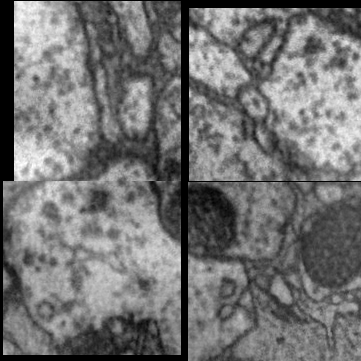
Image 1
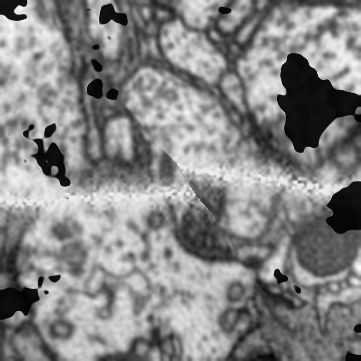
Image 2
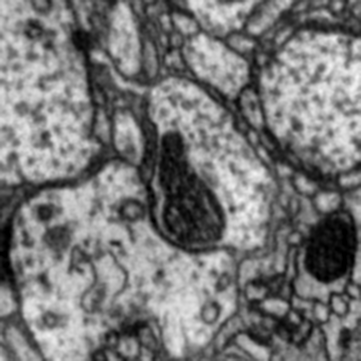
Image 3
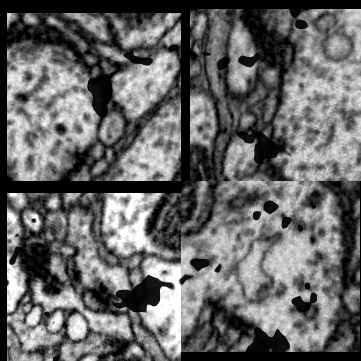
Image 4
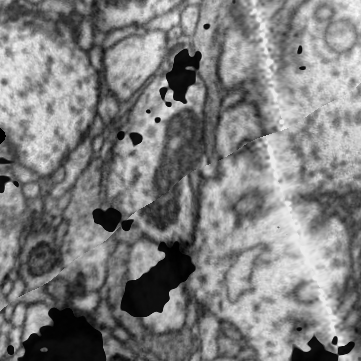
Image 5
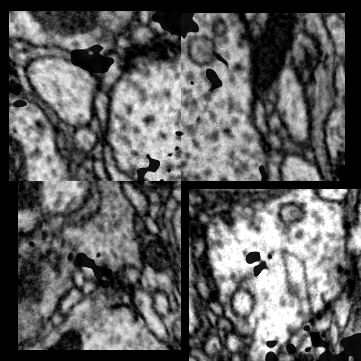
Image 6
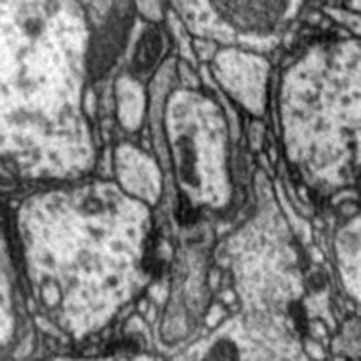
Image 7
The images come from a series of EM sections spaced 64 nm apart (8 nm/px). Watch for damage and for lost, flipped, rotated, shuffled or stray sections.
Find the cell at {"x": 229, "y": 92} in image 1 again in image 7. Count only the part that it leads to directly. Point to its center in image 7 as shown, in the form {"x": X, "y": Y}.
{"x": 244, "y": 75}

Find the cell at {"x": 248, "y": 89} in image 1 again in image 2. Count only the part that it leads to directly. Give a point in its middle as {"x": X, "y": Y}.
{"x": 231, "y": 86}

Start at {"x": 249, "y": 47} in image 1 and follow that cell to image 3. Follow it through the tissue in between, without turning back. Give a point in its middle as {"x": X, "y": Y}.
{"x": 268, "y": 14}

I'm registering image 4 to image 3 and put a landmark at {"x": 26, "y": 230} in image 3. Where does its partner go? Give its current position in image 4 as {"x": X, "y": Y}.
{"x": 329, "y": 219}

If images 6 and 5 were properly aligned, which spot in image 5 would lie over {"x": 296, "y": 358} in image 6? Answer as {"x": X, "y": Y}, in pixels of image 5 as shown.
{"x": 235, "y": 348}

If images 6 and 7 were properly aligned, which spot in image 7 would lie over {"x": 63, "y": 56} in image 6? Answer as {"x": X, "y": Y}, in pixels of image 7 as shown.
{"x": 238, "y": 46}

